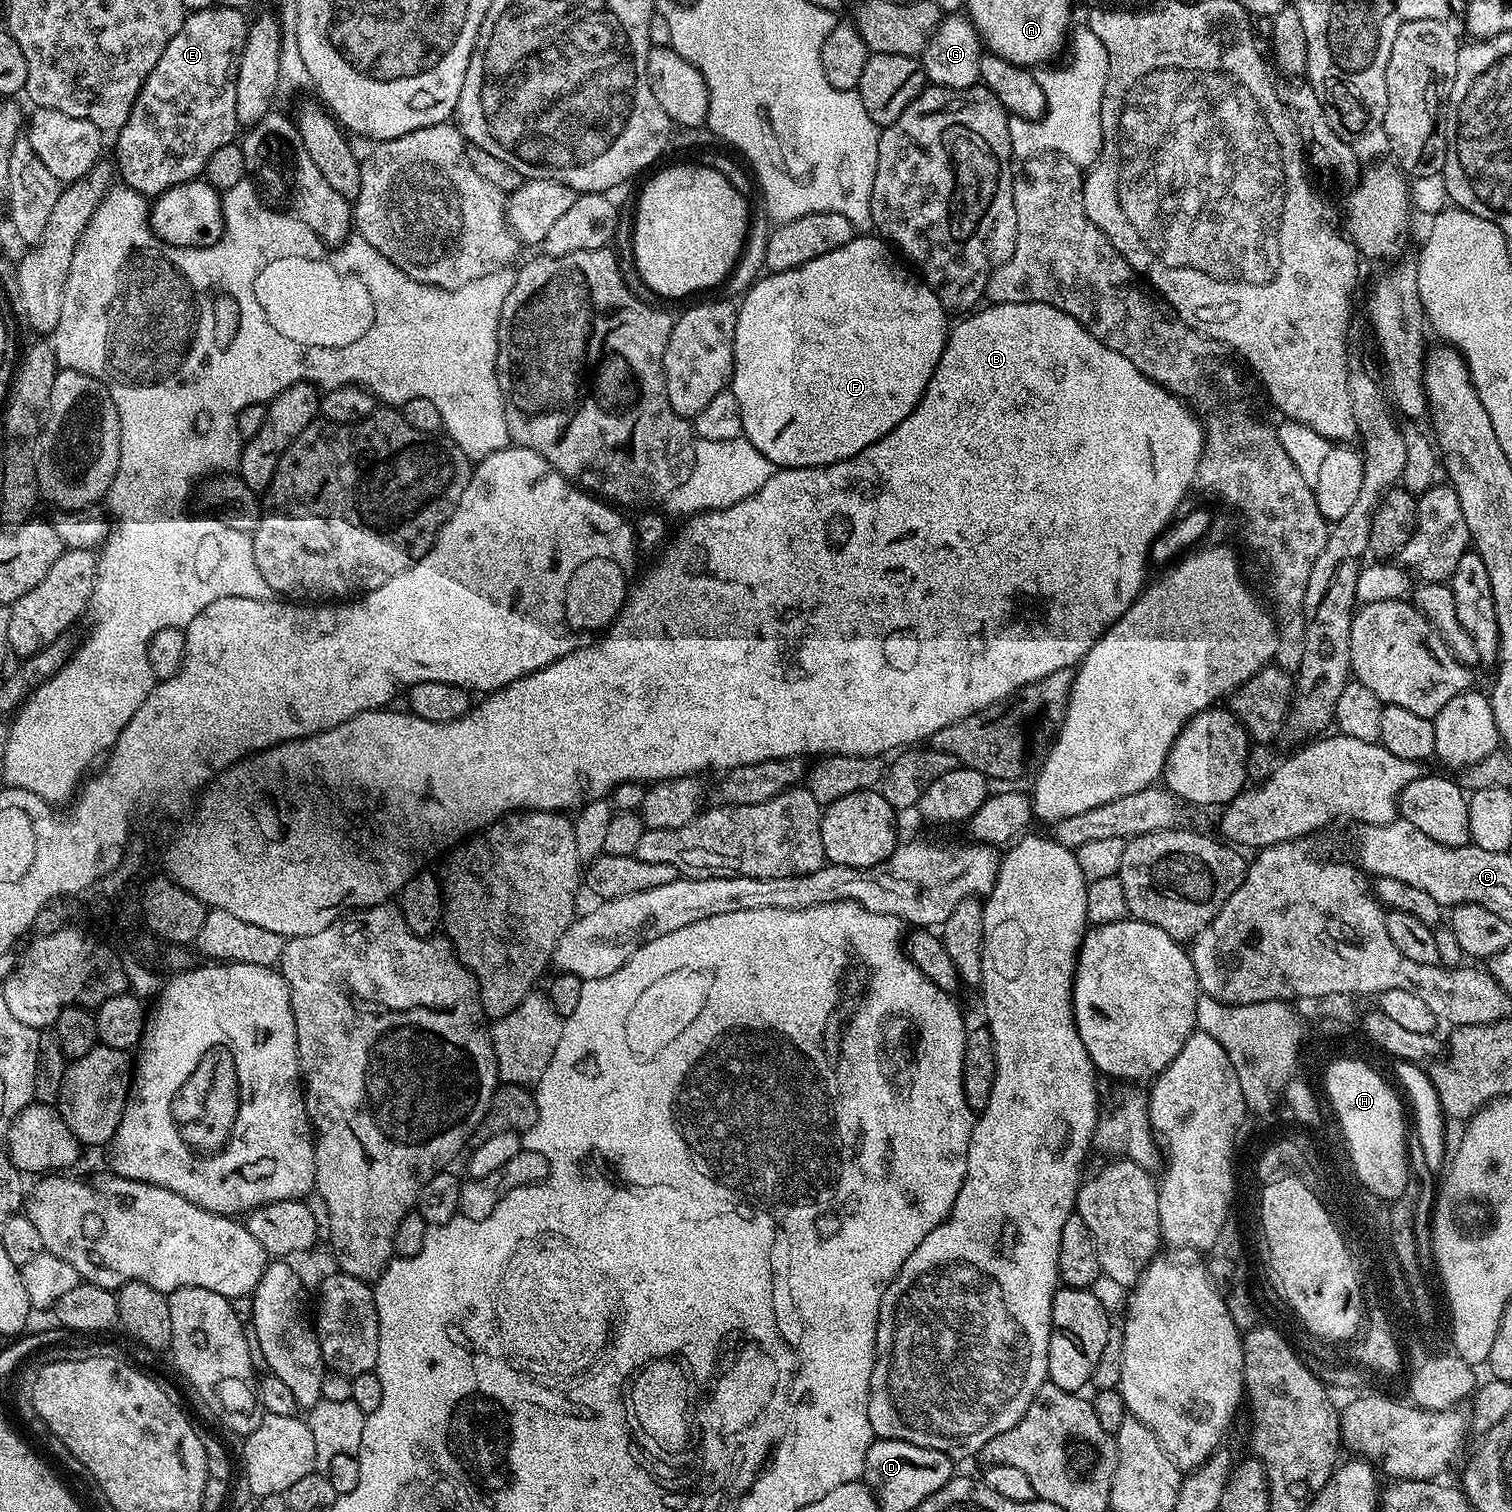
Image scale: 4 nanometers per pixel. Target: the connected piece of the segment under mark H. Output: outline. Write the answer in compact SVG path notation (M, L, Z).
M1337 1063L1326 1073L1329 1092L1343 1116L1344 1128L1352 1140L1352 1156L1356 1156L1356 1168L1364 1176L1368 1188L1376 1188L1380 1196L1397 1194L1397 1187L1404 1186L1404 1164L1409 1161L1408 1140L1404 1137L1404 1108L1396 1092L1384 1081L1376 1068L1368 1071L1362 1064Z

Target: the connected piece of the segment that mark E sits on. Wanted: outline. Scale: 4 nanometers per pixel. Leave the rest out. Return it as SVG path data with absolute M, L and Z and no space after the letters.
M197 8L185 15L182 30L166 42L166 50L162 50L162 58L158 58L154 70L150 70L130 110L130 118L126 118L114 136L114 164L119 179L121 176L127 187L146 198L155 198L174 186L195 181L203 173L206 162L210 162L210 154L214 154L218 146L226 146L237 139L236 75L249 25L244 16L239 8Z

